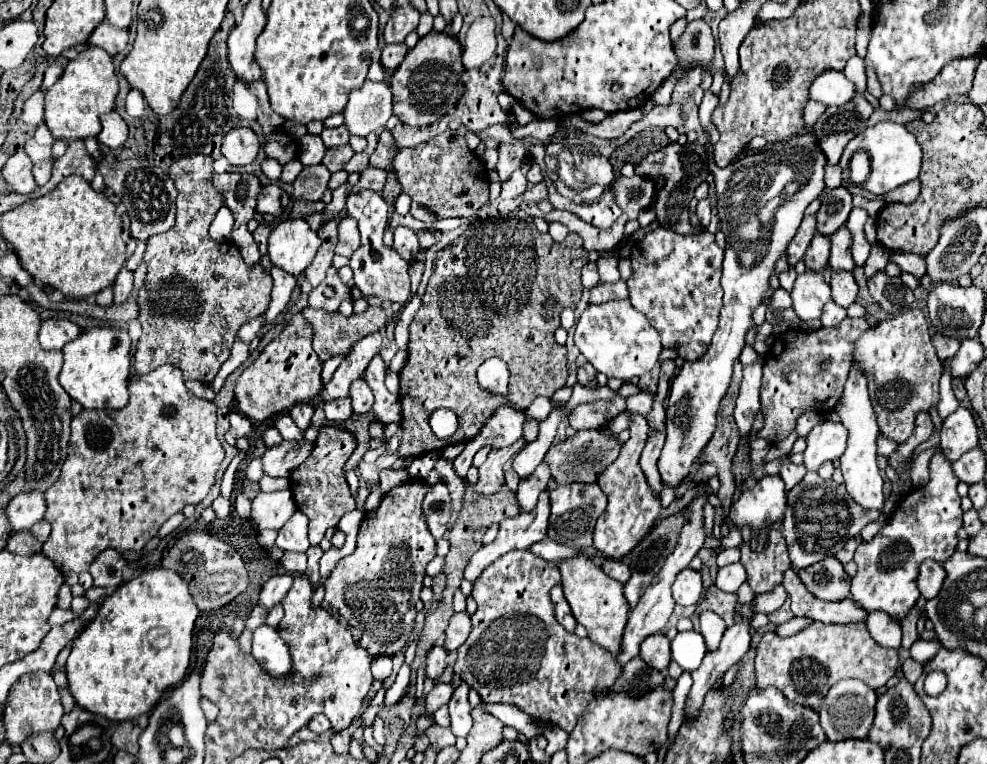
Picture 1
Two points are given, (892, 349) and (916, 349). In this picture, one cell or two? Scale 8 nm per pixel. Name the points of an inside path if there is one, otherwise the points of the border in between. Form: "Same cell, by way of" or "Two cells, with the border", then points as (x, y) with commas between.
Same cell, by way of (901, 340)

